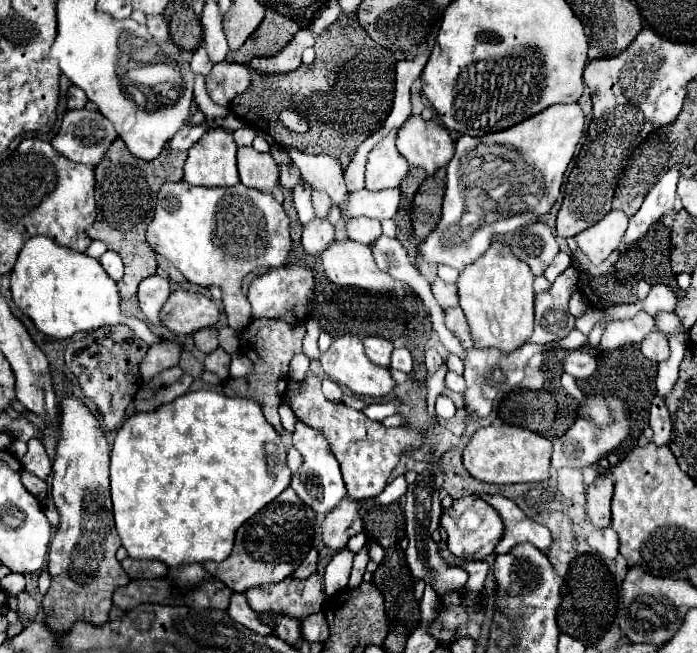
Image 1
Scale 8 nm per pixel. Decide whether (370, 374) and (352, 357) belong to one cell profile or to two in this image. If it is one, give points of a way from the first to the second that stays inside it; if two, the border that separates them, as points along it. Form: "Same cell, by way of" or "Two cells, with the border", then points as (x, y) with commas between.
Same cell, by way of (361, 363)

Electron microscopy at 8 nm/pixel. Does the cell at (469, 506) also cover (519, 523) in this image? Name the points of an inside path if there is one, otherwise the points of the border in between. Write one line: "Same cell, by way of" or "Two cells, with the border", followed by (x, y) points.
Two cells, with the border (482, 497), (483, 500), (486, 500), (494, 509), (499, 511), (499, 514), (501, 514), (502, 519), (505, 521), (505, 536), (497, 544), (495, 553)

